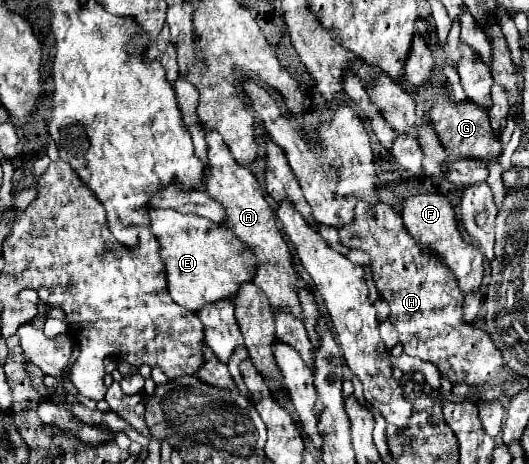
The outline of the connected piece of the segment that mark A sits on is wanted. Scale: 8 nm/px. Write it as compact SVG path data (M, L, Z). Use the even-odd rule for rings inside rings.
M204 131L206 145L208 145L208 167L204 173L204 189L206 193L216 199L228 211L228 223L222 223L228 227L238 239L244 239L252 251L256 251L256 259L260 259L260 271L256 271L256 279L252 279L268 297L272 309L288 309L294 313L294 317L302 319L300 315L300 301L296 295L298 287L298 275L294 271L292 253L286 245L281 230L276 227L274 213L264 199L264 191L260 189L258 179L252 175L250 169L240 167L224 147L224 141L220 139L218 131Z

